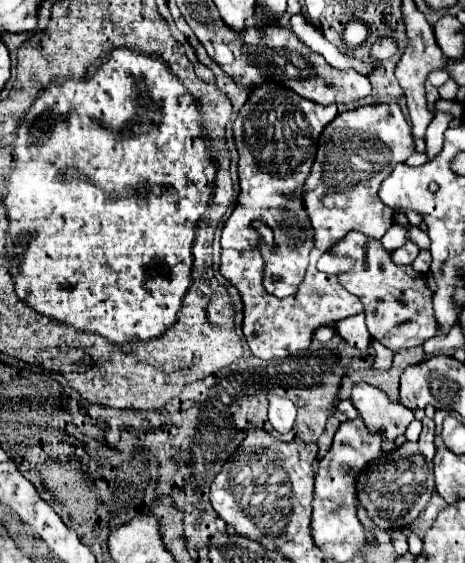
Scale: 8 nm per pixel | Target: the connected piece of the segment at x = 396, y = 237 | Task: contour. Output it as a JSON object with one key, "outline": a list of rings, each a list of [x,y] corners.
{"outline":[[[393,223],[389,227],[389,231],[383,235],[381,239],[381,245],[391,253],[395,249],[399,249],[405,241],[413,241],[417,247],[421,249],[429,249],[429,237],[425,231],[421,231],[419,227],[407,223],[407,225],[401,225],[401,223]]]}

